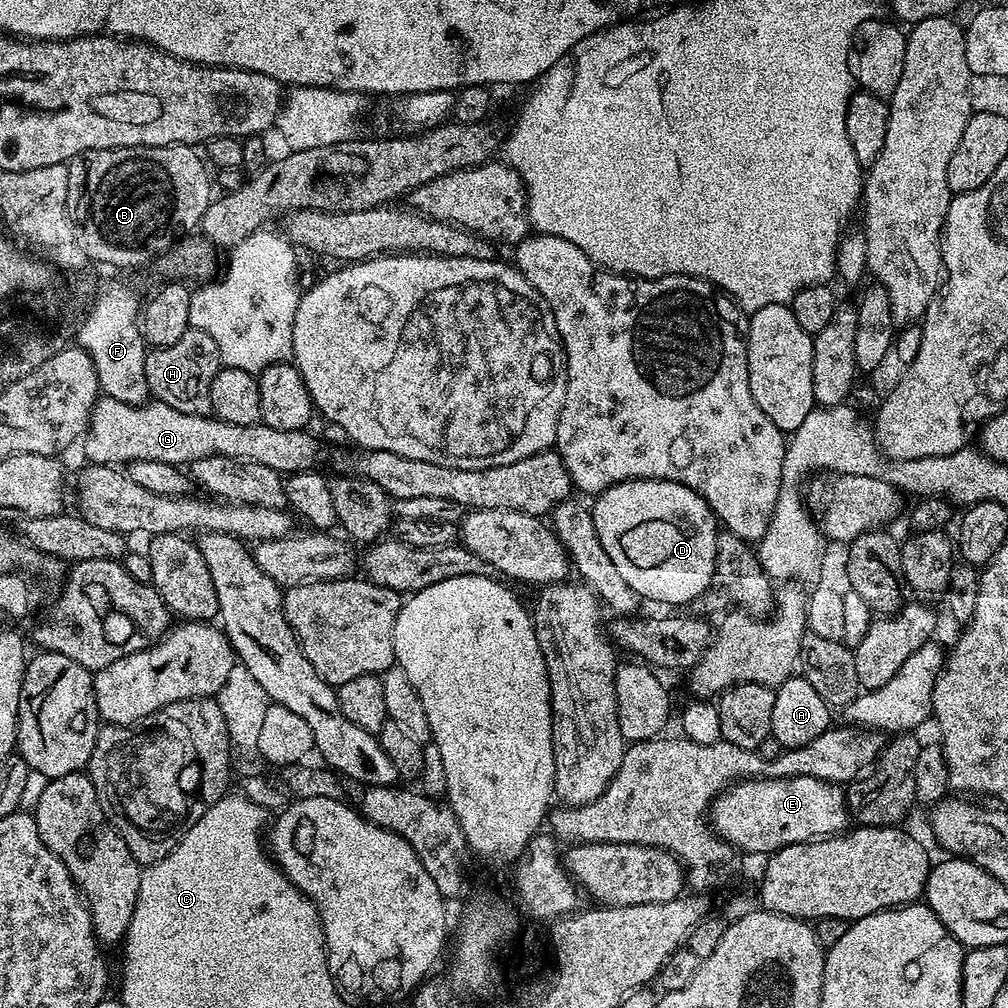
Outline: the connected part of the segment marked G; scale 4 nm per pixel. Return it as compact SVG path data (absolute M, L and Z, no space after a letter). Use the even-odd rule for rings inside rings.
M107 394L101 395L92 408L90 427L83 437L84 452L93 464L127 466L135 460L146 462L170 462L181 466L191 466L196 460L211 456L226 458L242 458L250 462L258 462L262 466L270 466L270 470L287 474L310 470L319 465L320 444L308 430L274 430L274 426L266 426L257 422L250 426L237 426L235 422L219 420L214 415L182 414L182 410L174 410L174 406L166 406L161 400L153 399L143 404L127 404Z

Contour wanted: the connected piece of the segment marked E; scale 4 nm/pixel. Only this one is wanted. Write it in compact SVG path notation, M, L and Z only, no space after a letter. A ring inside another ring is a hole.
M787 776L777 780L753 778L728 785L712 802L710 823L719 839L744 852L771 854L791 844L807 844L825 836L843 833L849 827L848 798L845 789L813 776Z

